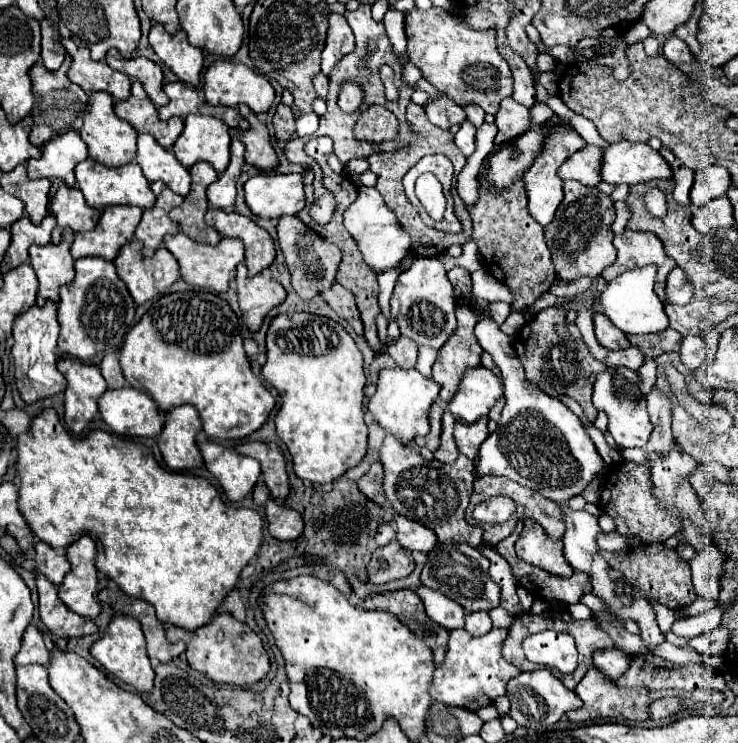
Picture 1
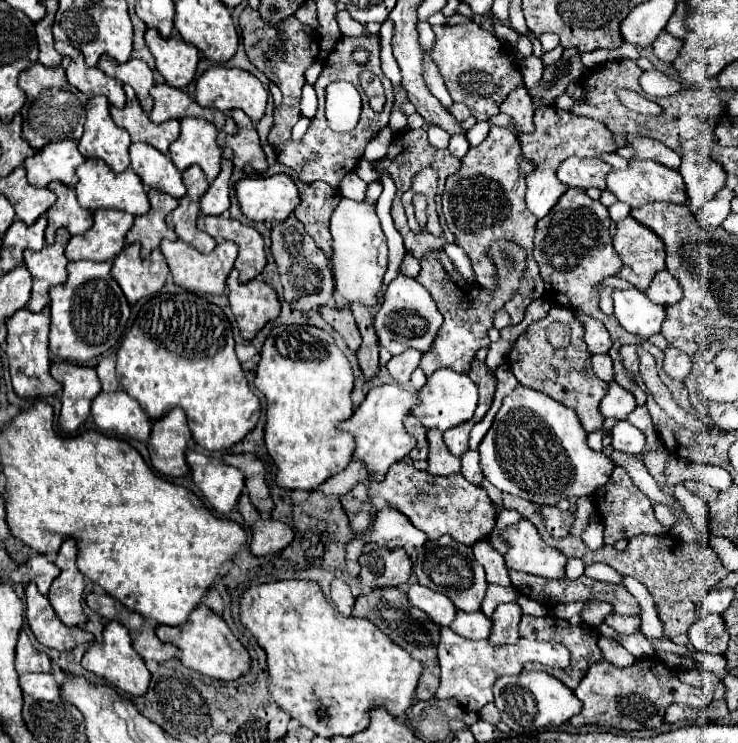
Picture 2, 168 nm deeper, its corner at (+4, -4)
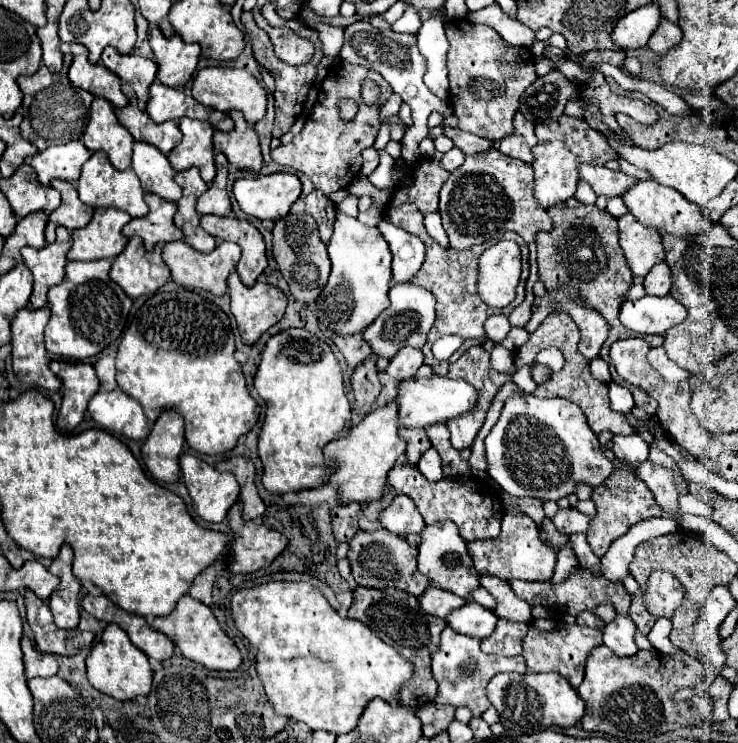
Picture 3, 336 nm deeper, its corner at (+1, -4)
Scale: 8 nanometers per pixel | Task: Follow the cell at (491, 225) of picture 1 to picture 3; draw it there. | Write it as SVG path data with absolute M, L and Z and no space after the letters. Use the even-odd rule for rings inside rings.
M490 149L478 155L466 157L464 165L460 165L460 169L450 173L448 181L444 183L440 191L442 225L454 249L468 249L472 245L486 243L492 237L504 235L506 231L518 233L528 243L530 277L526 283L526 299L508 315L508 321L512 327L524 327L530 319L530 307L534 301L532 285L538 279L534 233L552 231L552 219L548 217L546 209L540 209L540 205L536 205L536 199L532 199L532 189L534 189L532 167L528 167L526 163L518 159L510 159L502 155L498 149Z

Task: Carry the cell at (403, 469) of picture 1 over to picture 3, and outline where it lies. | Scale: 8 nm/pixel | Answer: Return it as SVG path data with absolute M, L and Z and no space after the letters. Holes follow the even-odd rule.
M396 465L388 473L388 485L396 493L404 493L416 503L426 525L434 525L436 521L450 519L456 523L460 537L464 537L466 541L494 539L500 535L501 521L504 517L503 507L494 499L494 495L476 479L440 479L432 483L418 471L418 467Z

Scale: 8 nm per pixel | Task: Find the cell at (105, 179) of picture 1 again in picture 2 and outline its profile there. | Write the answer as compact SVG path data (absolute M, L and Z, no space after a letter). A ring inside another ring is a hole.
M87 159L79 169L77 169L77 177L79 183L75 187L77 191L77 199L79 205L95 211L95 209L119 209L119 211L127 211L131 215L143 215L145 211L149 211L149 199L147 199L147 191L141 183L141 179L131 171L125 169L123 173L113 173L101 159Z

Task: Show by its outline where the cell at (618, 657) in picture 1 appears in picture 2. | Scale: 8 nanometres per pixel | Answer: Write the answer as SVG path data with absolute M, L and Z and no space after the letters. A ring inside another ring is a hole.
M599 637L599 649L603 653L603 659L609 661L611 665L619 667L619 669L625 669L627 665L633 665L635 663L635 657L623 649L615 639L609 639L609 637Z

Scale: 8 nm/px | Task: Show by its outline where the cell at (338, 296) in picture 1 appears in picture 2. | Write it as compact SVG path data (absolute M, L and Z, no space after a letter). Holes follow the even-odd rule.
M321 307L319 313L323 319L347 341L351 351L357 351L361 345L361 335L355 323L355 317L349 307Z

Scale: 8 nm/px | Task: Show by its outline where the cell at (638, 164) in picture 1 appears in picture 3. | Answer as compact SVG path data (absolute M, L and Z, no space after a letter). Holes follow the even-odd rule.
M654 179L648 181L638 181L636 185L632 185L626 193L624 193L624 203L630 209L630 213L646 227L650 227L652 231L660 233L670 233L674 237L688 237L688 235L700 235L704 231L708 231L714 223L708 221L708 217L702 213L702 209L696 203L686 201L676 189L664 187Z

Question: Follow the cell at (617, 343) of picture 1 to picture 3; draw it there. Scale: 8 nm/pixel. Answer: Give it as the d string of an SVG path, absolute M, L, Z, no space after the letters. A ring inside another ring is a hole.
M566 285L562 287L564 293L556 293L552 297L558 297L560 299L560 305L566 309L566 313L572 315L572 319L576 321L576 325L580 327L580 343L578 343L578 351L588 359L596 359L598 357L598 351L602 347L602 343L606 341L608 337L608 323L606 319L592 307L588 307L584 303L584 299L580 301L572 301L572 297L566 293Z

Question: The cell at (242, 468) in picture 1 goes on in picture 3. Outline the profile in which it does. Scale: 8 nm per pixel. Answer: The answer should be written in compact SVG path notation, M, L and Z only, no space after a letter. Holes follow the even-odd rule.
M194 455L180 457L182 481L194 501L194 511L202 521L220 523L238 501L238 481L232 473L220 473Z

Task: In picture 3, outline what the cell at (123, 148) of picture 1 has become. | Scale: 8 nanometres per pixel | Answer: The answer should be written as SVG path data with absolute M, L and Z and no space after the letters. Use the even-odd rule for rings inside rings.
M94 99L90 111L90 121L82 137L84 145L90 151L106 151L110 163L116 169L128 169L134 139L128 129L118 123L114 107L106 99Z

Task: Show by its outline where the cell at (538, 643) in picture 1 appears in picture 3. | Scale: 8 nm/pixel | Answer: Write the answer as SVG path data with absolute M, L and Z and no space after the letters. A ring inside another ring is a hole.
M444 627L442 637L440 637L440 647L432 655L432 673L434 673L434 679L438 683L438 693L436 693L434 703L468 707L476 717L480 717L490 707L490 701L484 693L486 685L496 673L502 673L502 671L526 673L524 657L486 655L480 651L480 639L478 637L466 637L466 635L456 633L450 627Z

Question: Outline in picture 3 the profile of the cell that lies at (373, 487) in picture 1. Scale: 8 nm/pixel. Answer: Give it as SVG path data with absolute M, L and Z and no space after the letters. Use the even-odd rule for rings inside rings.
M350 503L350 505L336 505L330 515L332 515L332 531L334 531L334 539L338 543L348 543L358 531L358 513L360 513L360 505L358 503Z

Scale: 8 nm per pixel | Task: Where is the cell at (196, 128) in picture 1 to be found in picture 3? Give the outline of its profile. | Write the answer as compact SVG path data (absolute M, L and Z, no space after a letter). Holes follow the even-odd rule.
M184 117L178 127L182 131L184 139L168 153L168 161L172 163L174 171L198 167L202 173L202 179L206 183L212 183L212 179L216 175L214 147L212 147L212 135L214 135L212 125L208 121Z

